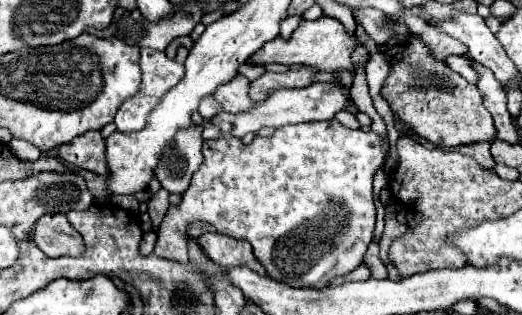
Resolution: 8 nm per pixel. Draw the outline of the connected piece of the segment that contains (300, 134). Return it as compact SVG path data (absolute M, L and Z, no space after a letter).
M335 118L283 126L267 138L255 136L249 146L229 134L221 134L217 140L207 140L203 144L205 160L193 174L191 186L183 194L181 204L169 206L157 228L155 254L161 258L187 262L186 228L201 220L211 224L221 234L247 240L269 278L295 288L325 288L333 278L355 270L363 262L363 254L373 240L373 176L379 168L383 168L383 152L387 144L387 134L381 136L373 130L351 130L341 126Z

